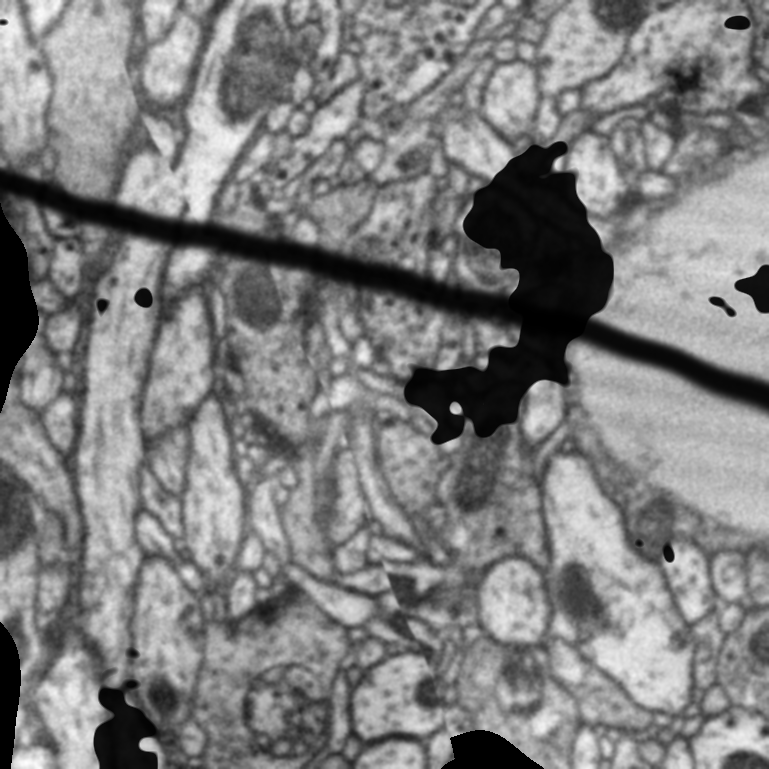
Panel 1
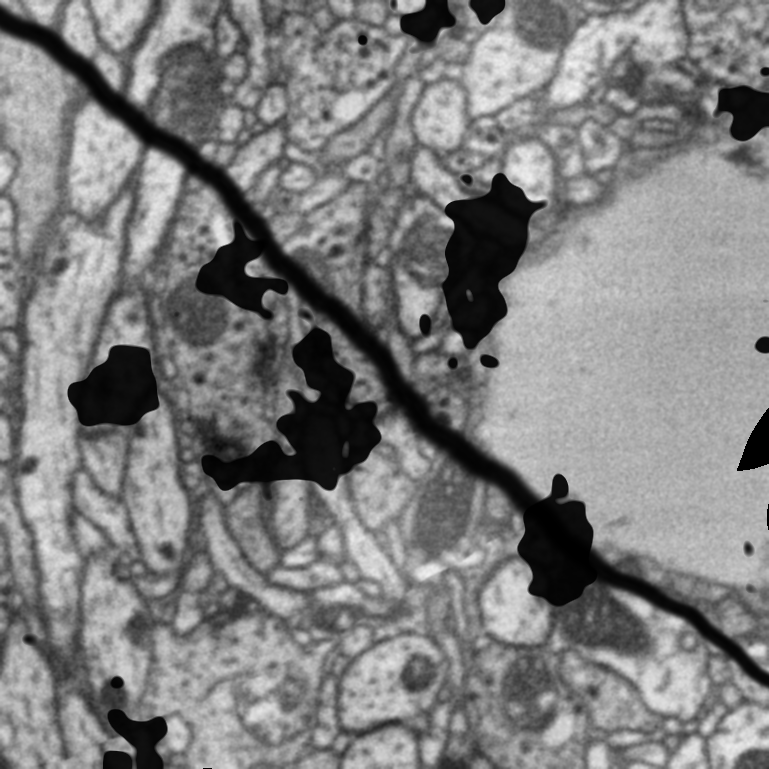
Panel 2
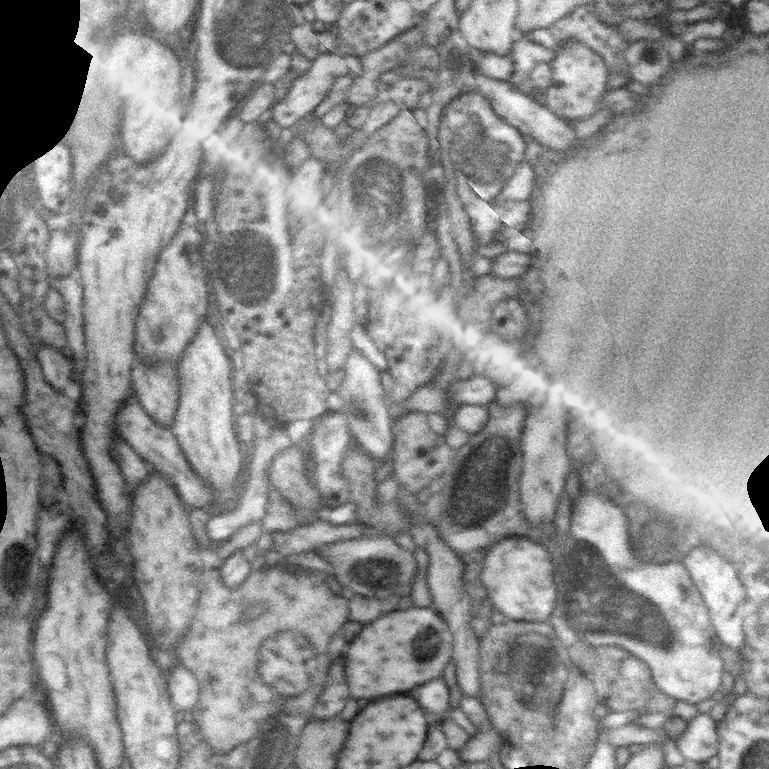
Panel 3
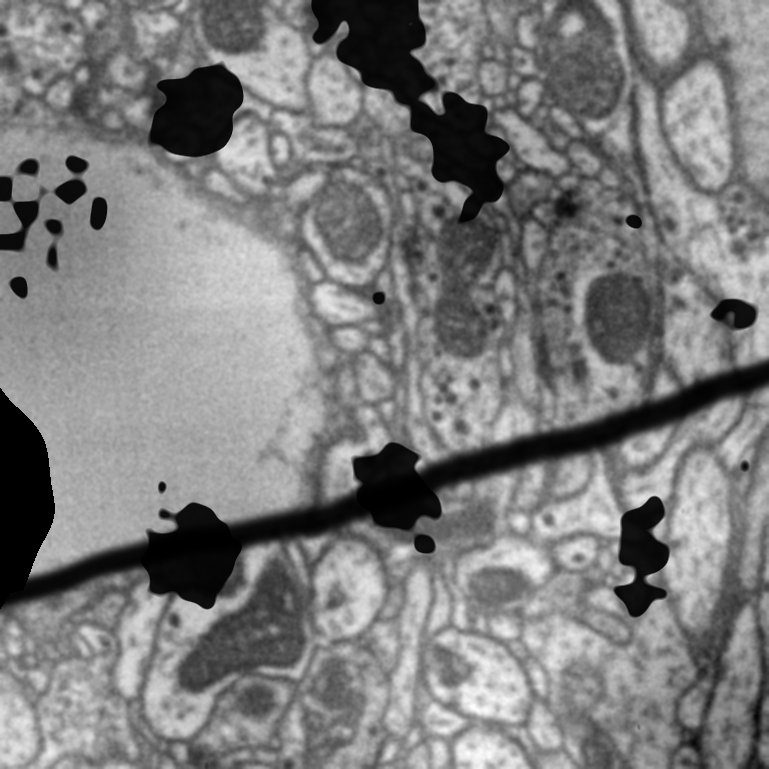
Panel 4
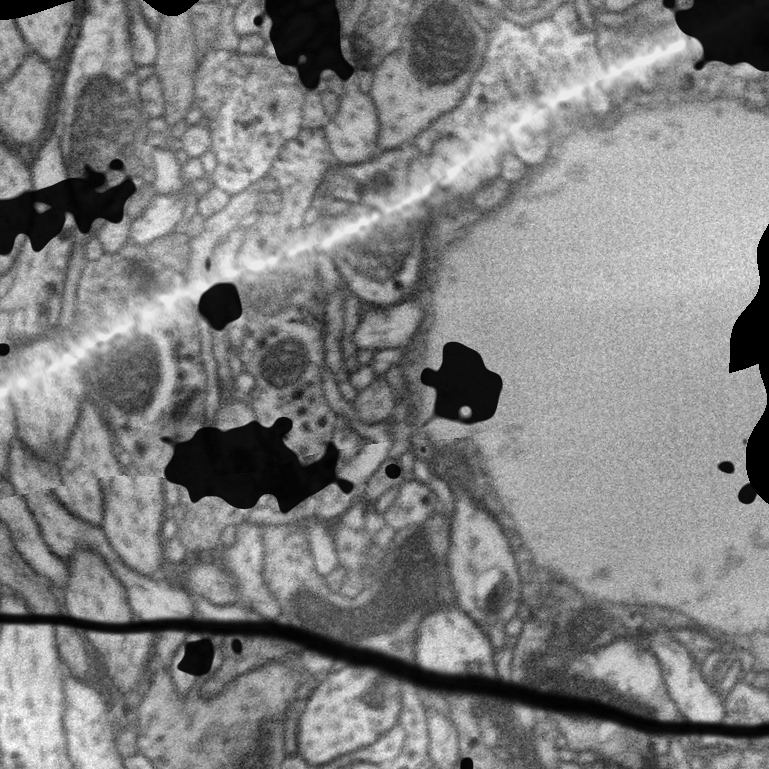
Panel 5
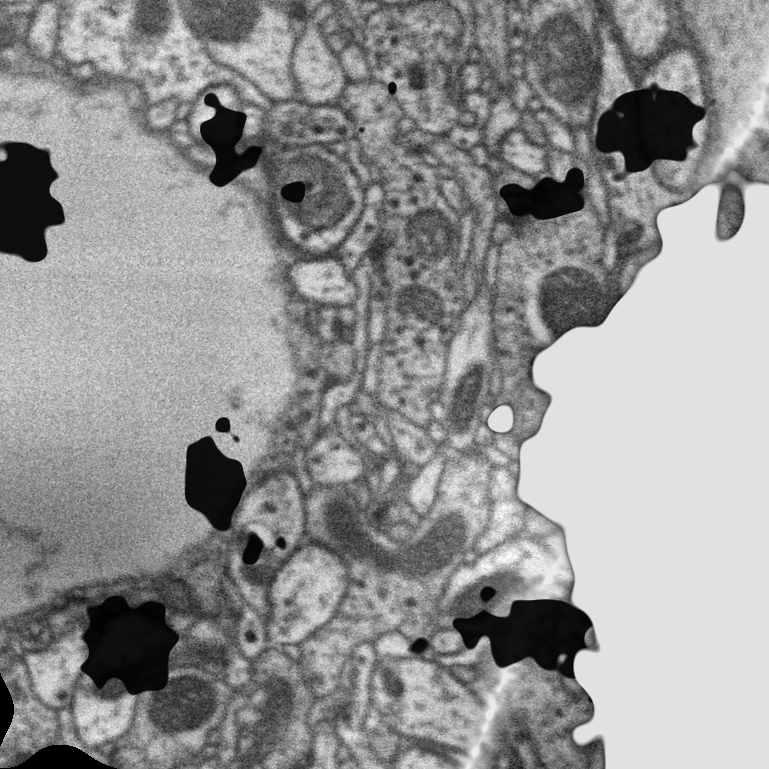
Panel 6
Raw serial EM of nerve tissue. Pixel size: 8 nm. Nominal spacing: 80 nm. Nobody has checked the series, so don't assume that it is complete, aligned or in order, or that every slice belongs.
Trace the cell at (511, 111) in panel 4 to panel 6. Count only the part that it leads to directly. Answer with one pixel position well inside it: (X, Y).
(515, 150)

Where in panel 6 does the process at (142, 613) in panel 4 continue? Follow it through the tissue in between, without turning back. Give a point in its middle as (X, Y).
(53, 672)

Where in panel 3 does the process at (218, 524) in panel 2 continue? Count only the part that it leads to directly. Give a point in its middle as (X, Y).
(281, 516)

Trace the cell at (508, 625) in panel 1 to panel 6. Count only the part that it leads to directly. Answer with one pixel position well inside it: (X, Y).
(305, 591)

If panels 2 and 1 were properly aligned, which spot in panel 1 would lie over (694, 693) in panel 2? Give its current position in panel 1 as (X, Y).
(685, 694)

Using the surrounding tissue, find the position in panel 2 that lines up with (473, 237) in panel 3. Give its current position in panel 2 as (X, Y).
(406, 318)

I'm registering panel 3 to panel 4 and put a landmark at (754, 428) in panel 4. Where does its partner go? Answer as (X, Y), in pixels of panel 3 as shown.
(101, 436)

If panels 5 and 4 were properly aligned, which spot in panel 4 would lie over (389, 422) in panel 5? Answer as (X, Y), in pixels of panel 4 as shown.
(367, 406)

